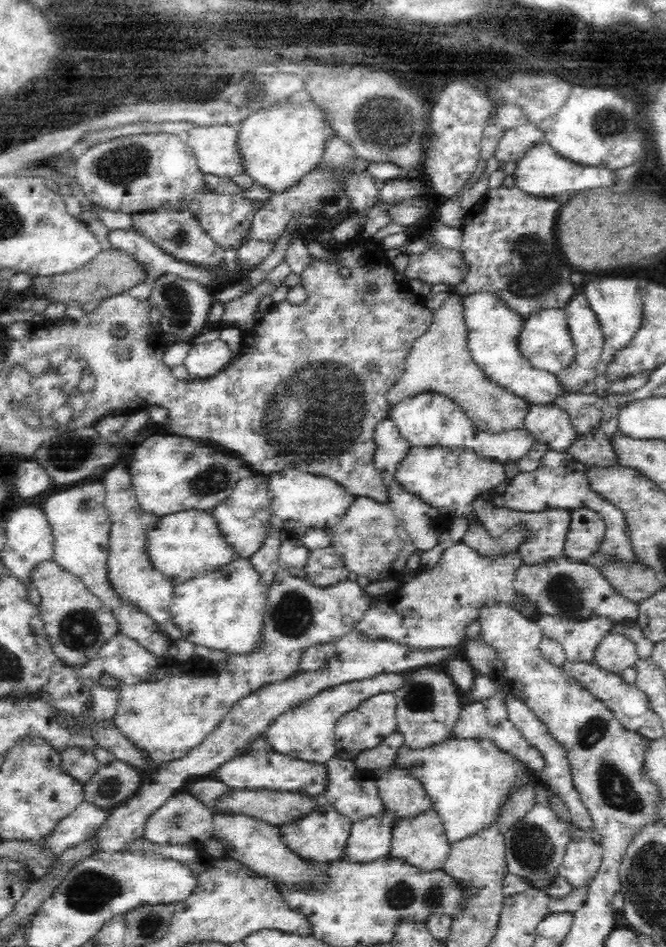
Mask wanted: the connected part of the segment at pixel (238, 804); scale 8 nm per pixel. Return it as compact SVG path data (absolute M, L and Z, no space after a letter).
M234 789L234 794L228 800L220 802L215 810L232 809L271 825L281 825L302 820L318 810L323 810L325 803L321 793Z

